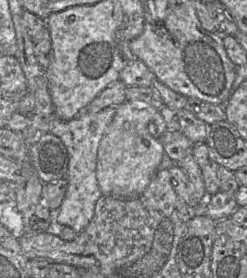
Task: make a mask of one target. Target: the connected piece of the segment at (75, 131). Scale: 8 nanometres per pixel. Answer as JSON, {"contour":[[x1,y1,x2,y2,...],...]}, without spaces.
{"contour":[[109,106,97,112,80,112,68,121,53,117,50,132,61,139,68,153,65,178,67,190,58,208,57,223,72,228,77,234,86,228,94,215,95,205,102,195,96,178,97,152,105,129,111,123,117,106]]}

